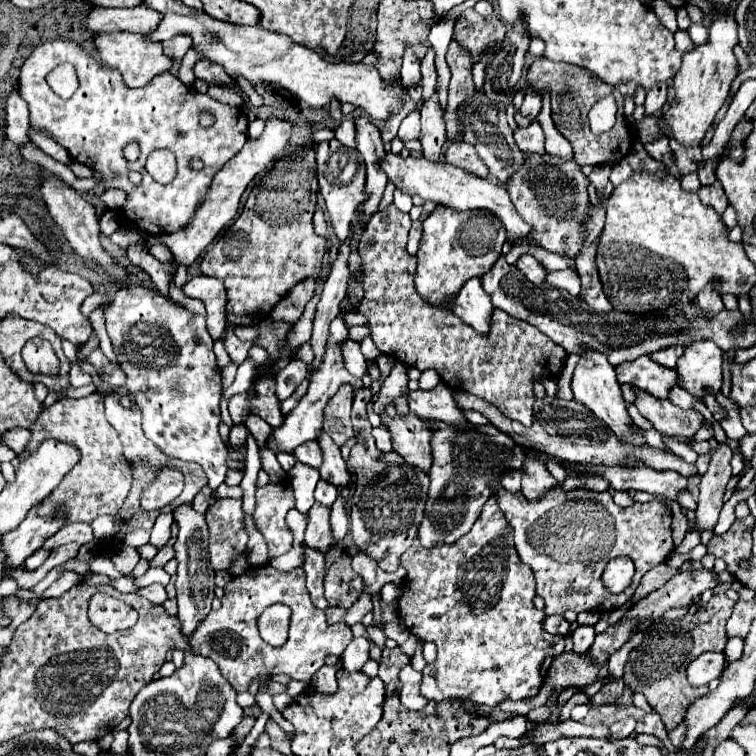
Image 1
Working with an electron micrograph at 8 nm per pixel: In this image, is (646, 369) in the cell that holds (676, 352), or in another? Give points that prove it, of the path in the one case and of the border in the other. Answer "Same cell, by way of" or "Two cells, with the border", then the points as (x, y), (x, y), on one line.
Two cells, with the border (650, 357), (652, 360), (654, 360), (654, 362), (658, 362), (659, 365), (666, 366), (666, 368), (675, 369)

